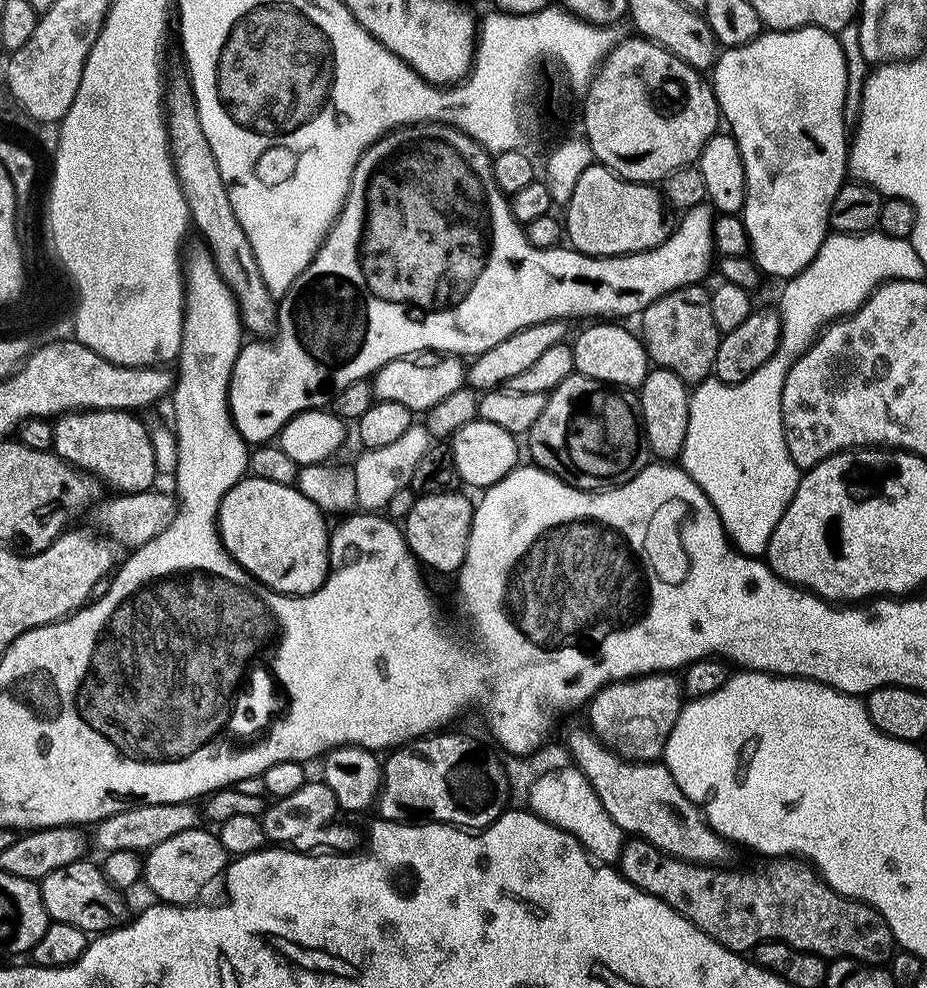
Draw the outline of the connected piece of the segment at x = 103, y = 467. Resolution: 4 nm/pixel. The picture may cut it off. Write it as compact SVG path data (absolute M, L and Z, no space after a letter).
M85 410L82 412L65 412L55 421L54 451L56 455L73 464L81 472L99 478L105 485L114 488L117 493L146 492L158 480L154 462L154 446L149 425L139 420L139 415L131 411L115 412L114 410Z

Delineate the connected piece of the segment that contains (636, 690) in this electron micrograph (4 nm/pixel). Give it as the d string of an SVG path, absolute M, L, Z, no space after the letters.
M652 672L649 676L633 676L631 680L615 680L592 697L586 708L586 724L592 735L625 760L656 762L664 755L670 730L674 730L685 703L679 675Z

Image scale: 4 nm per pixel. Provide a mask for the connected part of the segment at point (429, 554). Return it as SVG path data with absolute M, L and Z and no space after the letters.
M457 490L417 496L414 506L410 506L410 514L406 514L402 522L404 541L412 555L425 569L433 568L436 572L456 574L464 564L470 542L474 504L462 493L463 491Z

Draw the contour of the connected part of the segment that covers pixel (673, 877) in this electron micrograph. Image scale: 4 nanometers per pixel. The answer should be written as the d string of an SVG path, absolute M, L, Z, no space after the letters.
M629 839L618 861L620 875L626 877L638 890L666 902L682 918L686 918L702 934L714 938L731 952L751 953L756 945L767 940L781 940L803 952L812 952L825 958L860 960L863 964L887 965L892 956L894 941L887 922L869 904L850 900L838 894L825 882L824 877L811 864L800 858L772 858L761 868L749 872L735 872L729 866L691 864L689 860L676 860L666 856L650 842Z

